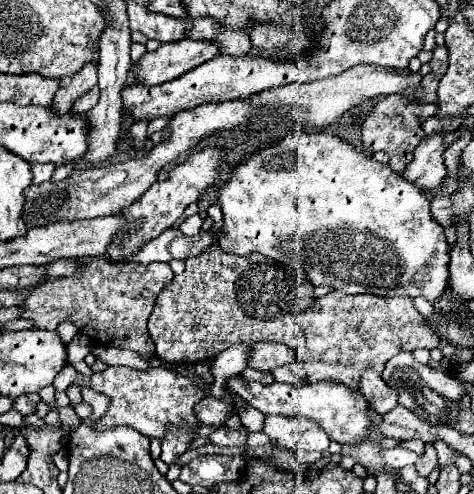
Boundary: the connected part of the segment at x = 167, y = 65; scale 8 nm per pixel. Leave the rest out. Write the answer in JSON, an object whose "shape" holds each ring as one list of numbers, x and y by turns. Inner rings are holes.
{"shape":[[182,39,176,43,164,43,156,51,144,53,144,57,132,65,134,83,160,85,172,81,216,55,218,47,208,41]]}

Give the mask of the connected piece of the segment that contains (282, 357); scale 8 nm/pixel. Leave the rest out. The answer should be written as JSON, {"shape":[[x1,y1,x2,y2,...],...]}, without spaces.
{"shape":[[258,341,250,345,248,351,248,367,268,373,270,369,288,365,296,361,296,351,274,341]]}

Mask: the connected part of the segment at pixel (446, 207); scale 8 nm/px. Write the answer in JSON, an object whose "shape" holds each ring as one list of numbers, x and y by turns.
{"shape":[[452,195,432,199,432,217,444,229,446,227,456,227,456,225,452,225]]}

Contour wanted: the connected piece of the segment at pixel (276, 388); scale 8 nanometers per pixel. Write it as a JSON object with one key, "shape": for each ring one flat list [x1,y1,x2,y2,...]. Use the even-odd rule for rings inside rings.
{"shape":[[234,377,228,379,226,385,264,415,284,415,284,417,302,415,314,419,328,433,330,441,342,445,360,445,368,437,368,427,372,425,366,397,358,389,350,389,342,383,334,383,334,381,318,381,318,383,302,383,302,385,272,383,266,387,260,383,246,383,240,377]]}

